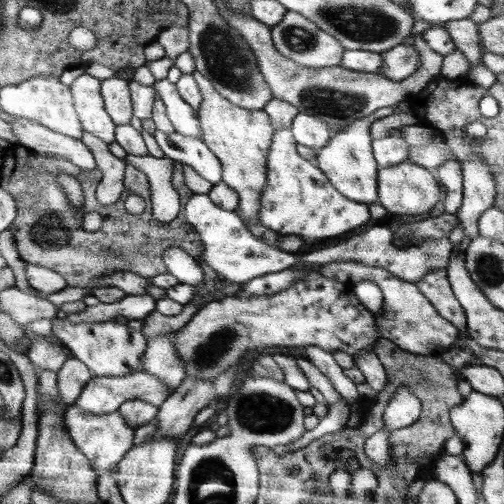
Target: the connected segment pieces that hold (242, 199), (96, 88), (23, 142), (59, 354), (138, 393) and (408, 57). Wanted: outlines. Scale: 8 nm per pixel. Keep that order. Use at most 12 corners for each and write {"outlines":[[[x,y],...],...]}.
{"outlines":[[[197,70],[202,142],[246,226],[260,223],[274,127]],[[84,72],[69,89],[83,132],[108,145],[117,124],[101,80]],[[18,116],[8,124],[17,145],[39,155],[96,168],[79,139]],[[25,333],[27,357],[39,370],[56,372],[69,359],[63,345]],[[146,371],[96,376],[74,405],[94,414],[132,399],[158,407],[171,393]],[[399,44],[381,53],[380,74],[395,81],[421,65],[420,52]]]}

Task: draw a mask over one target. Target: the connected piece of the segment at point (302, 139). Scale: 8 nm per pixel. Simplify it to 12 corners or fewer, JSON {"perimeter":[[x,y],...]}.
{"perimeter":[[299,112],[289,126],[297,144],[322,149],[330,127]]}

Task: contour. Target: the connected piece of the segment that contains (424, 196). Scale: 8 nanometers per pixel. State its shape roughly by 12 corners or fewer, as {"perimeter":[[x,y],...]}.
{"perimeter":[[414,162],[379,168],[378,198],[392,216],[429,213],[439,184]]}

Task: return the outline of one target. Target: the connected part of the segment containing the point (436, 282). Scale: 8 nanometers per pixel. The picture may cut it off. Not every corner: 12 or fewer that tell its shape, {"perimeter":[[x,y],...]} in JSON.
{"perimeter":[[430,269],[415,284],[459,331],[467,316],[447,280]]}

